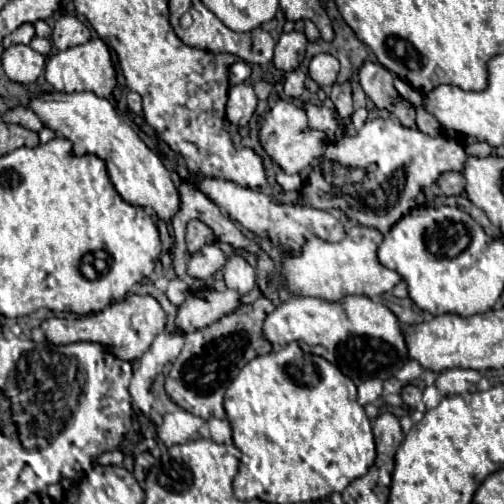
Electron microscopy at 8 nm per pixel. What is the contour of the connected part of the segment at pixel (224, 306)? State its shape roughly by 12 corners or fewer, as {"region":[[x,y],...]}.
{"region":[[197,290],[179,306],[179,332],[205,328],[241,306],[239,292]]}

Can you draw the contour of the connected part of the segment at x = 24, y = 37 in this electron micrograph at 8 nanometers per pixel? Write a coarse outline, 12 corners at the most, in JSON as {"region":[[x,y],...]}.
{"region":[[23,24],[3,38],[3,46],[29,44],[35,36],[33,24]]}

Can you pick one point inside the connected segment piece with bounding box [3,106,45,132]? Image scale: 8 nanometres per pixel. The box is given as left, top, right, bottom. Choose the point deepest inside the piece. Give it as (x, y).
(26, 117)

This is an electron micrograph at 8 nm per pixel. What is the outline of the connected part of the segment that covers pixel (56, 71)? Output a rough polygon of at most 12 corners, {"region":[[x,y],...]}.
{"region":[[101,38],[51,56],[57,92],[109,98],[117,84]]}

